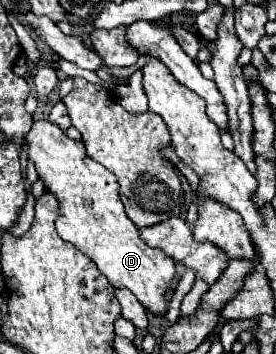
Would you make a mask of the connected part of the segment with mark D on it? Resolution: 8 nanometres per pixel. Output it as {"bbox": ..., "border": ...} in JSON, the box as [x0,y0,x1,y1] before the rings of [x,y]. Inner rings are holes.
{"bbox":[21,120,177,316],"border":[[[33,120],[21,146],[29,162],[35,164],[45,190],[59,200],[59,218],[55,220],[57,234],[91,256],[113,286],[129,288],[147,310],[163,316],[167,312],[163,292],[177,284],[175,262],[163,250],[147,246],[139,238],[137,226],[129,220],[117,196],[117,178],[87,156],[81,140],[69,138],[51,120]]]}

